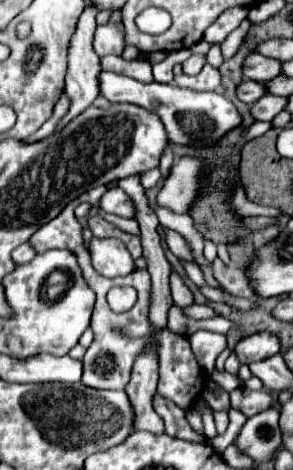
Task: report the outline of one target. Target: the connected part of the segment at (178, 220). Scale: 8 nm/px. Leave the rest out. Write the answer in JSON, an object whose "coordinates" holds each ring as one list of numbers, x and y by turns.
{"coordinates":[[158,181,158,185,154,185,152,189,146,189,146,197,148,197,148,201,150,201,150,207,154,207,154,209,156,209,154,213,158,215,160,225,164,225,166,229,172,229,172,231,180,233,180,235,188,241,188,245,190,245,190,247,192,247,192,251,194,251,196,261,200,263,200,267,202,267,202,271,204,271,204,277,208,279,208,283,210,283,212,287,218,287,218,283,216,283,216,281,214,281,214,277,212,277,210,263,208,263,208,261,204,259,204,255,202,255,202,249,204,249,202,235,194,229,190,215,174,213,174,211,170,211,170,209,162,209,162,207,156,203,158,189,162,189,162,183,160,183,160,181]]}

